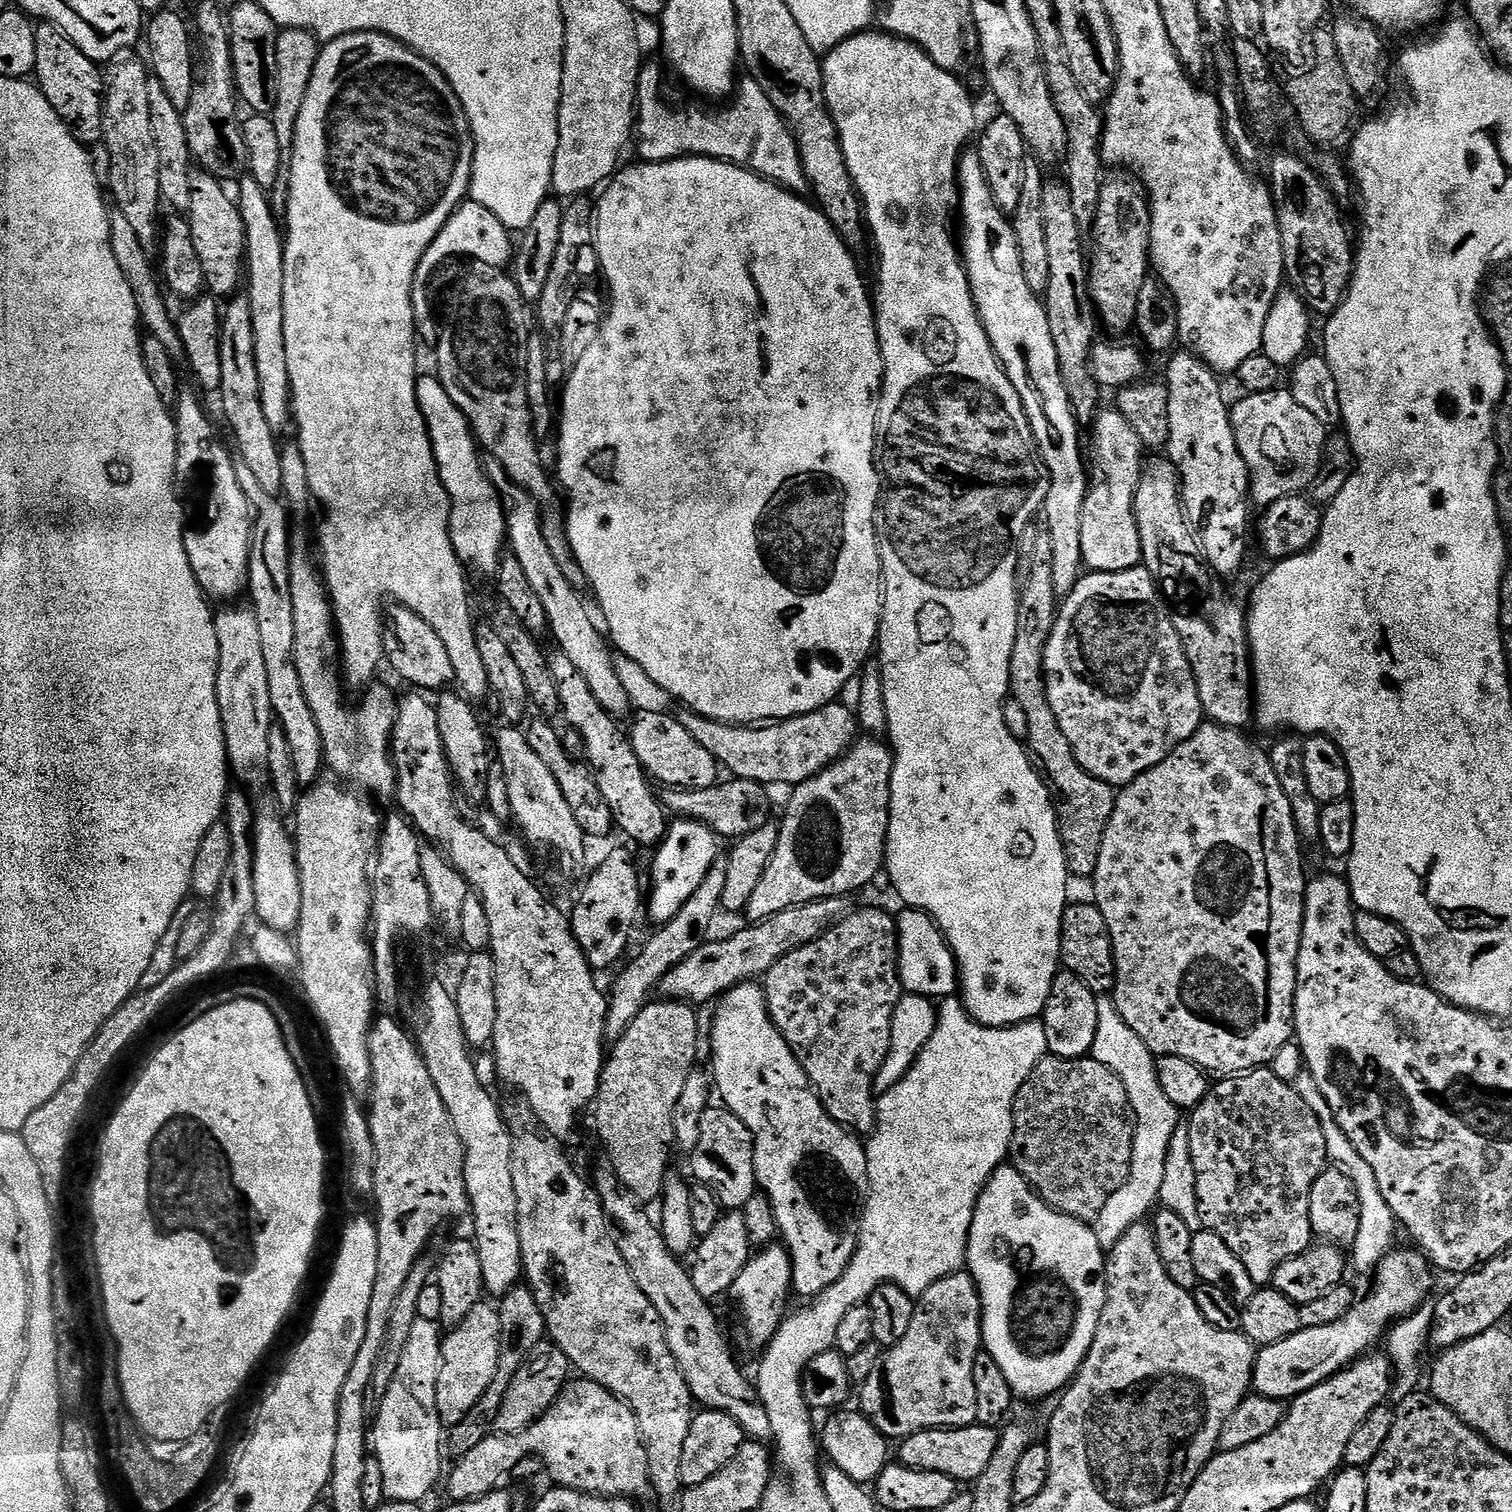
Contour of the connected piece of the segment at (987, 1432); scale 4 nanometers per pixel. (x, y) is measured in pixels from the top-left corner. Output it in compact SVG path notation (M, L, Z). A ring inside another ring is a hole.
M971 1424L965 1428L933 1428L926 1432L916 1432L899 1441L899 1463L907 1468L925 1468L942 1474L950 1474L957 1482L974 1482L990 1466L994 1450L998 1450L1000 1432L981 1424Z

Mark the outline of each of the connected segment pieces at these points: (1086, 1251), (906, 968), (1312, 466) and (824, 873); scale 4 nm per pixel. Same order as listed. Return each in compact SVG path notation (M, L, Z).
M1002 1166L998 1171L992 1173L992 1177L986 1182L982 1194L976 1203L974 1218L970 1222L970 1234L968 1235L968 1258L966 1271L974 1278L974 1282L980 1291L980 1305L982 1306L982 1337L983 1351L998 1362L1002 1374L1006 1374L1006 1382L1010 1382L1010 1390L1017 1396L1025 1396L1028 1400L1040 1400L1043 1396L1055 1397L1063 1393L1064 1389L1072 1383L1072 1377L1080 1371L1088 1356L1089 1350L1094 1342L1094 1334L1098 1334L1098 1322L1102 1318L1102 1310L1106 1306L1106 1274L1104 1266L1106 1263L1106 1249L1100 1245L1096 1237L1096 1229L1091 1223L1083 1220L1075 1220L1073 1216L1062 1214L1054 1210L1045 1202L1041 1196L1033 1190L1018 1174L1018 1170L1011 1166Z
M905 907L903 911L901 916L895 917L901 989L913 996L929 998L953 995L958 988L958 969L952 947L941 934L939 926L925 912L909 907Z
M1283 387L1241 397L1236 405L1231 405L1230 415L1238 450L1248 467L1251 503L1267 506L1283 496L1307 493L1316 481L1326 455L1325 425L1320 424L1314 414L1298 406L1291 391Z
M857 739L840 759L791 789L792 797L788 800L784 821L779 821L778 824L780 837L776 853L774 858L770 858L766 874L762 874L762 882L758 882L754 894L750 894L746 909L749 921L765 920L790 906L811 900L848 898L851 892L856 892L867 884L869 887L875 881L876 875L886 864L894 759L891 747L881 740Z

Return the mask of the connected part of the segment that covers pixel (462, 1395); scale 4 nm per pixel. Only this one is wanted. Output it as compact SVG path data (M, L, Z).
M482 1302L462 1318L457 1328L443 1337L440 1346L440 1373L436 1379L436 1405L440 1423L444 1426L461 1424L470 1410L478 1406L482 1394L498 1374L500 1357L500 1313L488 1302Z

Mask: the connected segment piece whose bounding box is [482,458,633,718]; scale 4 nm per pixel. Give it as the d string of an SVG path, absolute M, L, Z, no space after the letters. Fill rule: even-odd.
M488 458L483 461L482 467L491 478L492 485L500 493L508 527L507 547L511 555L518 558L522 571L526 574L526 582L534 586L534 594L538 594L538 599L546 609L550 636L556 639L555 647L562 654L566 654L566 658L570 658L574 666L578 666L578 674L586 678L586 686L590 686L590 691L594 693L594 698L598 698L602 710L606 710L617 718L623 718L628 711L629 713L633 711L632 700L628 697L628 688L624 685L615 662L612 661L613 653L610 651L610 644L605 633L601 631L598 624L598 629L596 629L596 624L592 621L583 598L580 597L581 593L569 582L566 574L558 570L558 562L554 562L554 554L550 554L550 546L546 546L546 538L542 538L540 508L532 496L526 494L526 490L522 490L511 480L499 462Z

